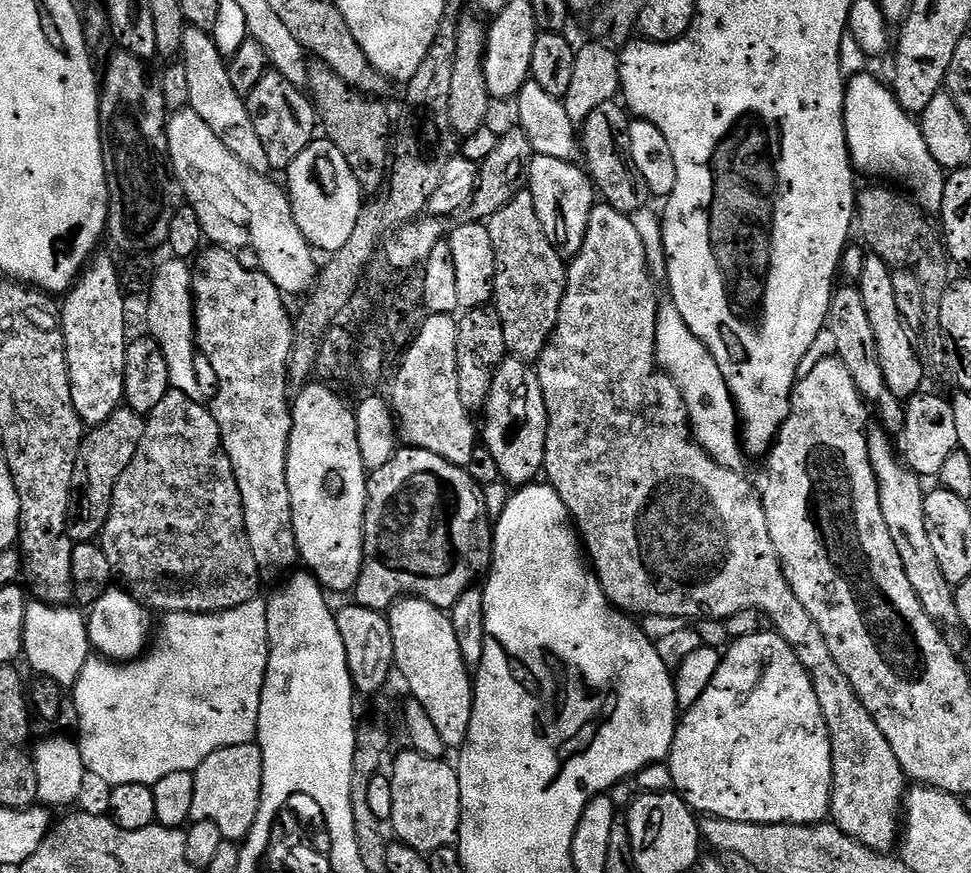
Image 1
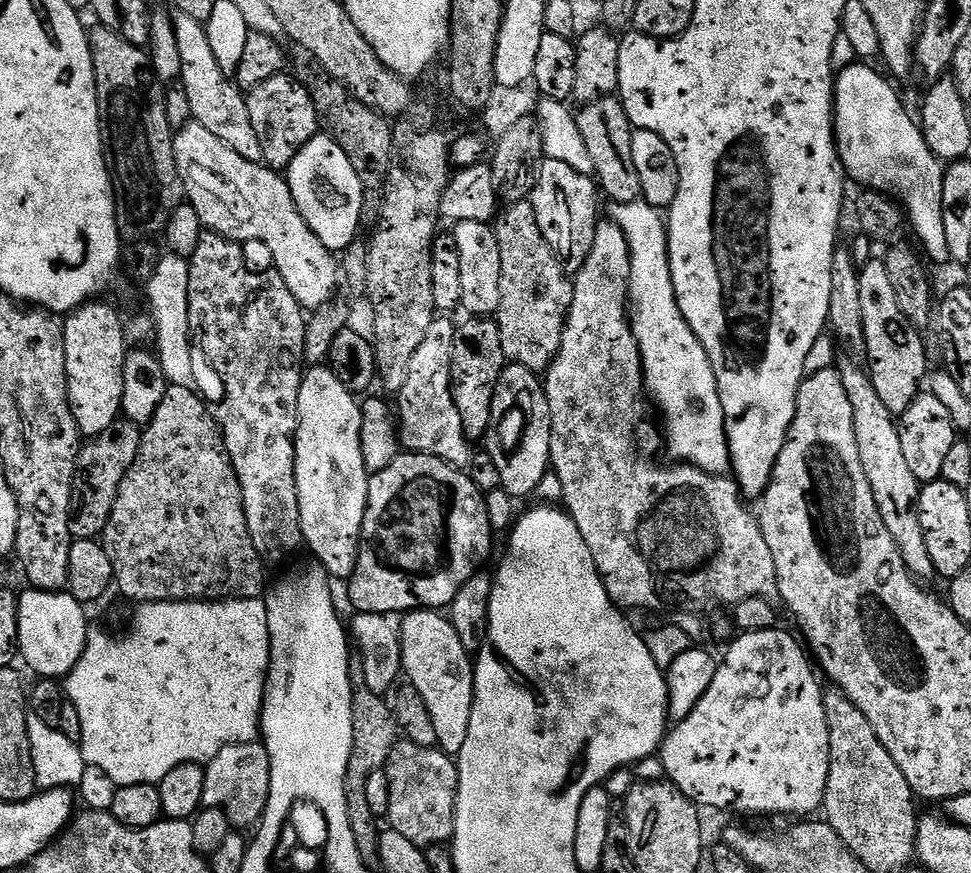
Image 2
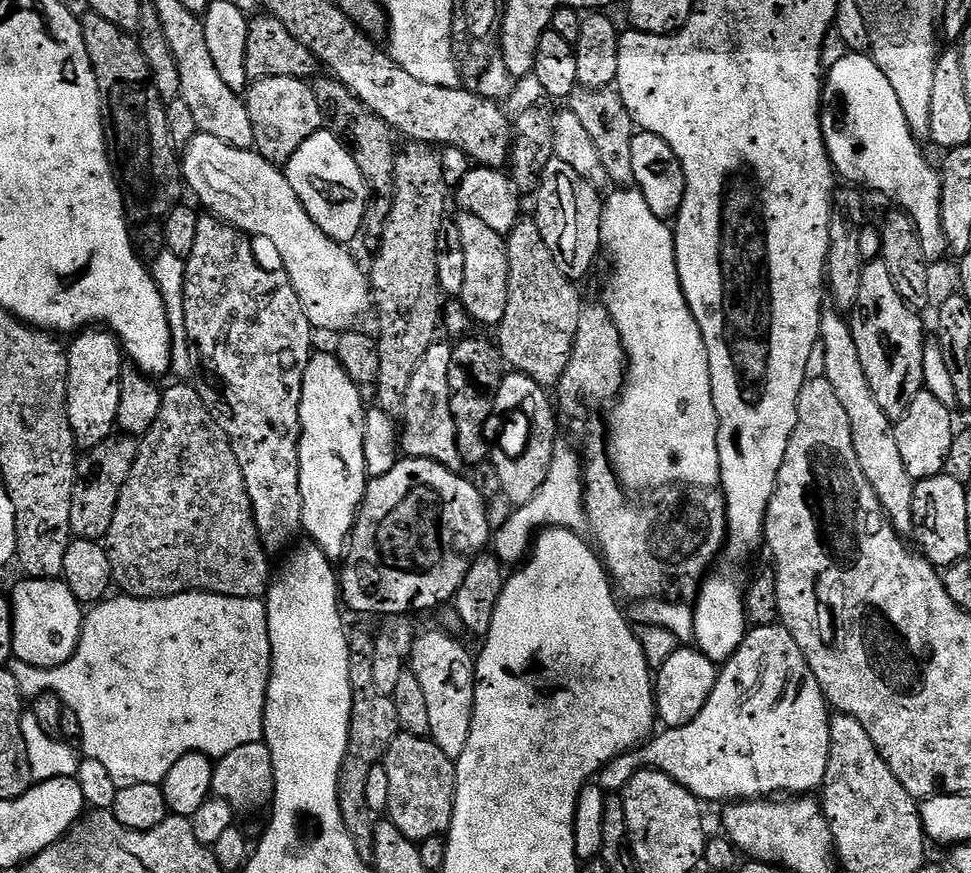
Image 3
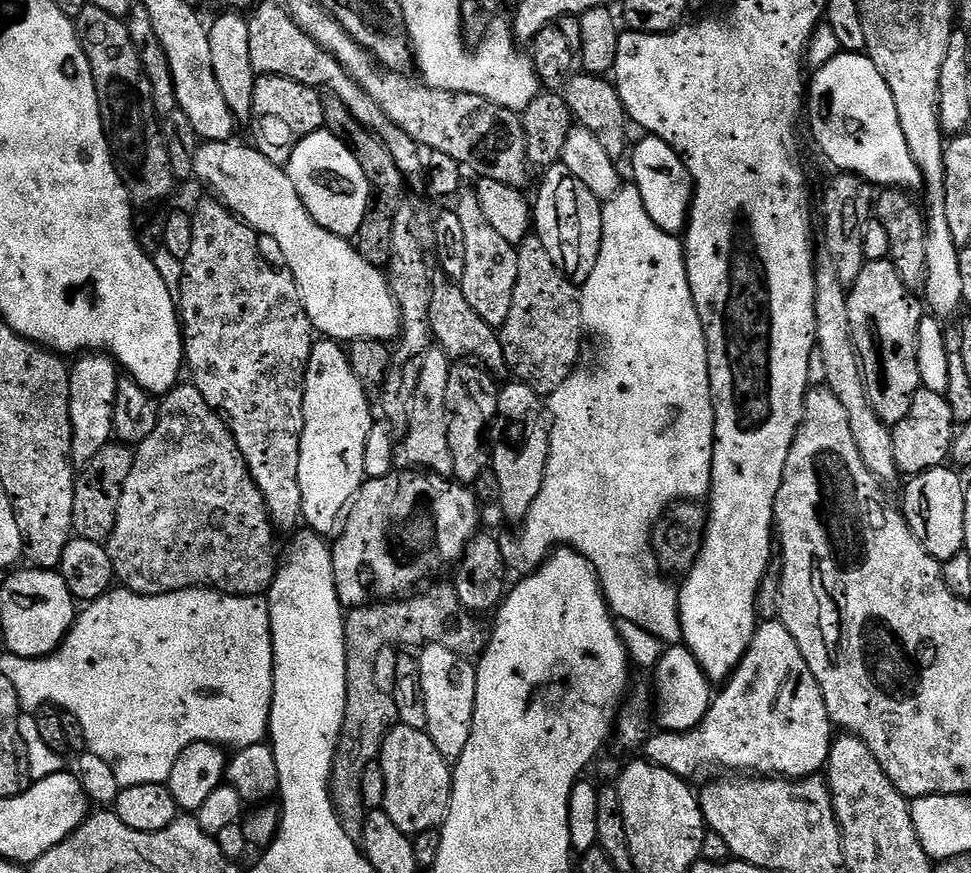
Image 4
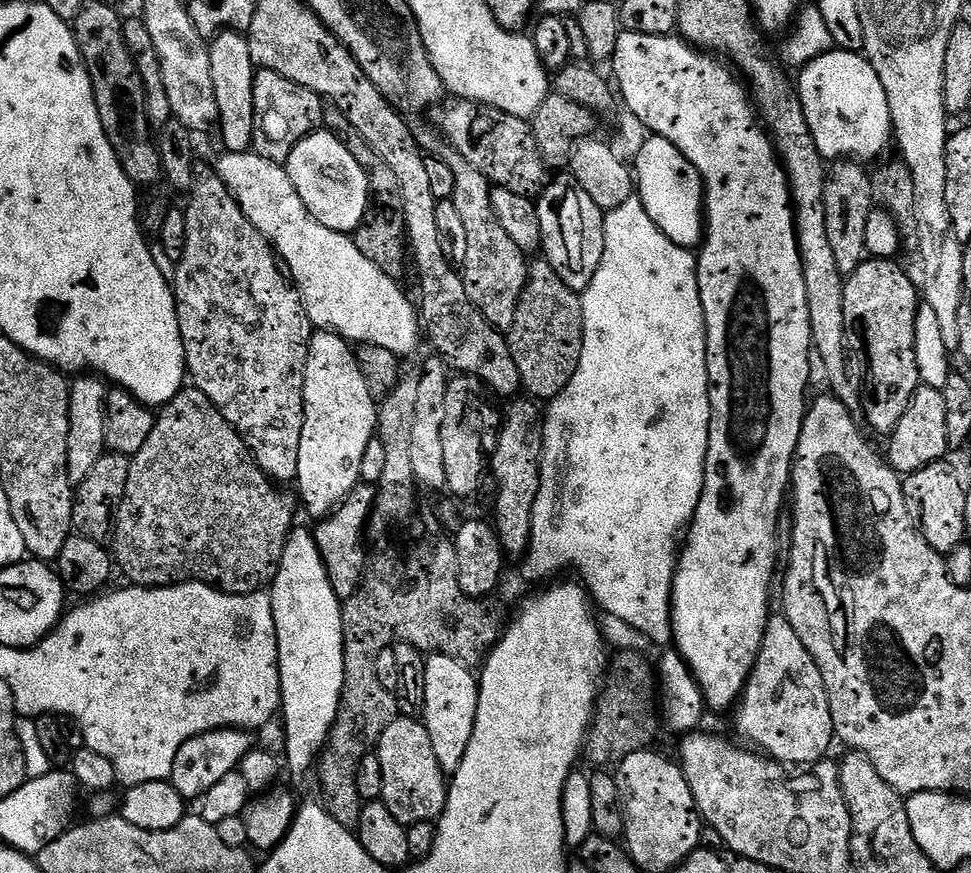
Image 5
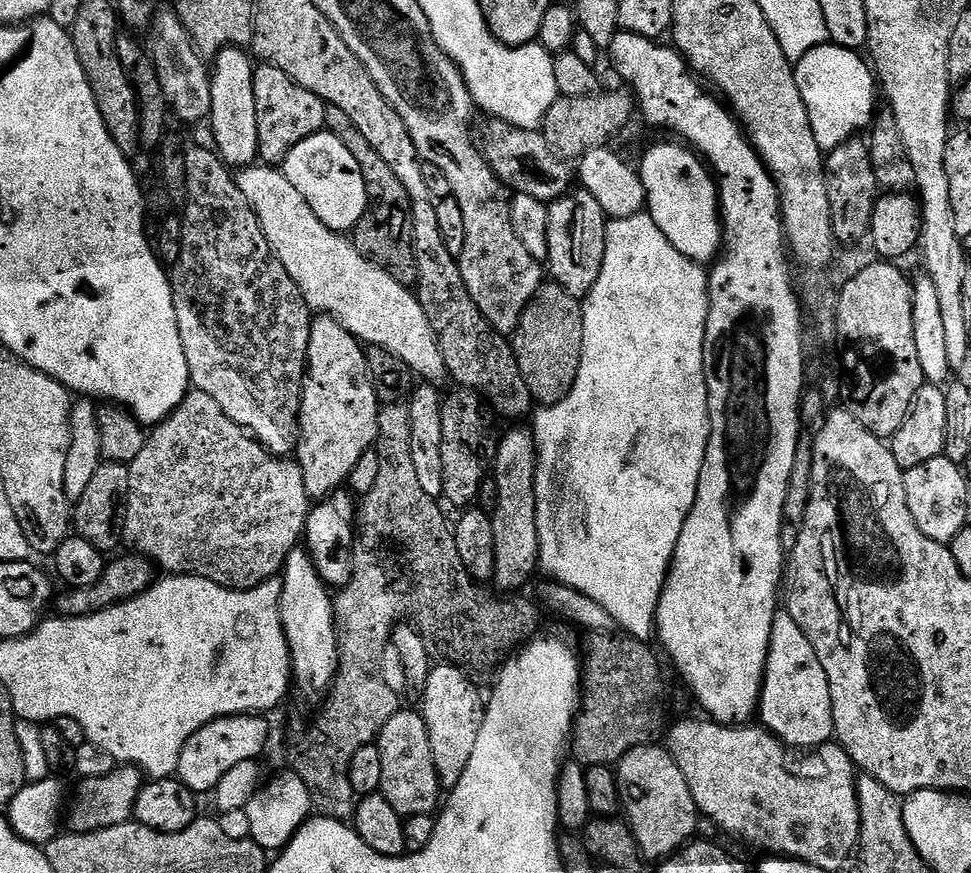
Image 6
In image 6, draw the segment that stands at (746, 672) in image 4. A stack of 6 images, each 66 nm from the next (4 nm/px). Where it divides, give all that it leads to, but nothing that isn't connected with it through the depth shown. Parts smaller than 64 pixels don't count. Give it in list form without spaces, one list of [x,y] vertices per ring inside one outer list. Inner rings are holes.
[[[787,614],[777,615],[776,625],[772,627],[772,633],[770,634],[768,666],[764,688],[760,691],[758,720],[776,739],[789,746],[801,744],[802,747],[808,748],[804,750],[812,750],[821,744],[827,744],[834,736],[830,682],[824,680],[822,666],[816,663],[814,646],[810,646],[806,634],[800,632],[798,622],[794,622],[794,618]]]

